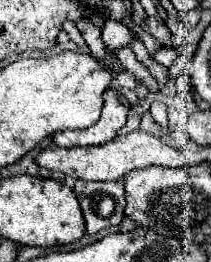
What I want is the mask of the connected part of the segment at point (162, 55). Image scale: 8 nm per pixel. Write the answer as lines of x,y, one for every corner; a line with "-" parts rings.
161,46
161,48
155,50
155,60
163,66
171,66
175,58
177,58
177,48
175,46
169,46
169,48

